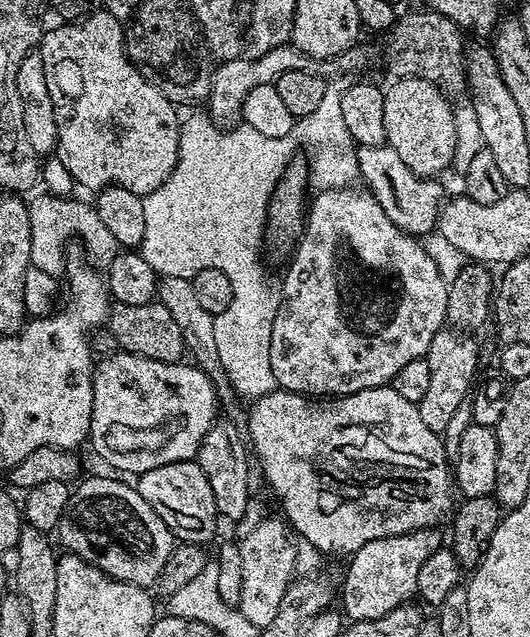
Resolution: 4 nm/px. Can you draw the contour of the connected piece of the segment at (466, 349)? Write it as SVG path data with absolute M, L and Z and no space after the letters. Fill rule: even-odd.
M442 330L431 338L429 355L424 357L427 366L431 366L431 379L427 389L427 395L423 402L416 406L420 416L427 427L438 434L443 434L447 430L447 425L451 423L451 417L455 415L455 410L463 406L470 399L478 379L477 372L477 344L474 337L469 334L462 334L456 330Z

